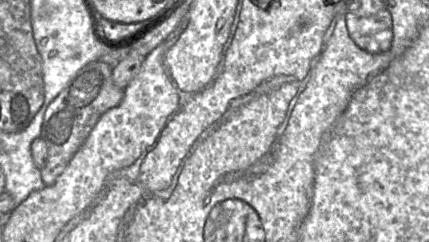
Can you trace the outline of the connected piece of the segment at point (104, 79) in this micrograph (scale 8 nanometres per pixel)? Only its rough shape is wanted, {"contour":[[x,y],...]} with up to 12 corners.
{"contour":[[102,61],[49,104],[41,177],[51,186],[124,89]]}

